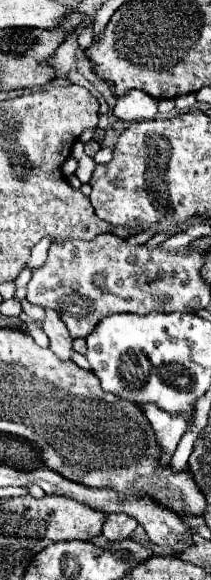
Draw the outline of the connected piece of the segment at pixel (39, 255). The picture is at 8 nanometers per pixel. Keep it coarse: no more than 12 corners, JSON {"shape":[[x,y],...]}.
{"shape":[[44,237],[32,249],[26,264],[29,268],[42,267],[52,244]]}

